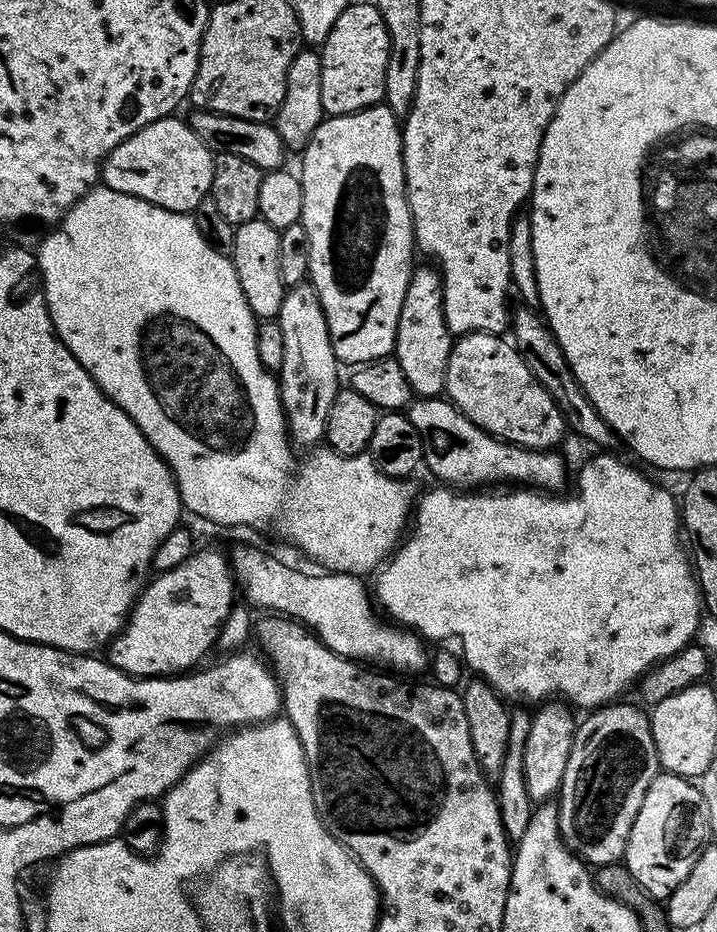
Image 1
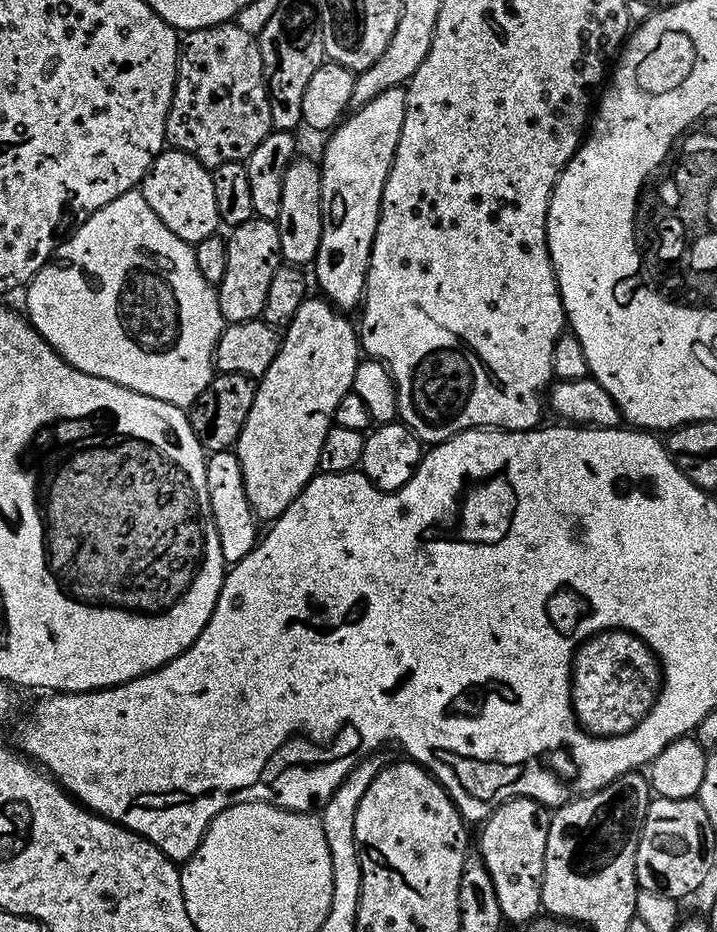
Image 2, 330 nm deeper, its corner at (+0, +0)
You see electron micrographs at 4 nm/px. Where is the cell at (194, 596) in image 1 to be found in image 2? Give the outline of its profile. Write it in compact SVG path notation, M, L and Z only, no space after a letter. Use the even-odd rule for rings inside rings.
M309 298L298 306L298 314L283 329L280 349L270 362L264 376L259 377L254 406L250 406L250 414L246 418L246 426L242 426L242 434L237 438L234 451L240 469L242 482L246 490L246 498L252 507L257 521L271 522L277 520L302 494L302 490L317 475L322 454L322 442L326 442L328 429L334 423L338 402L347 392L352 391L354 370L361 362L362 349L357 329L347 320L341 309L331 305L323 298Z

